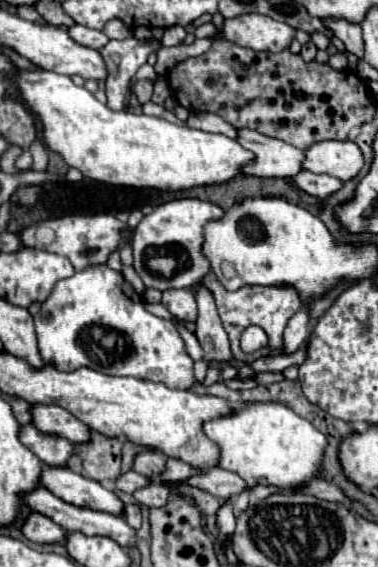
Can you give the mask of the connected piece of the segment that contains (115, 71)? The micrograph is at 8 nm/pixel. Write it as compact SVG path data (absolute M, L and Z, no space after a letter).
M127 37L123 41L109 41L99 51L107 69L105 89L107 89L107 99L109 99L107 105L111 109L123 109L131 79L135 77L137 69L147 63L149 51L155 51L159 47L161 45L157 39L149 43L149 41Z

